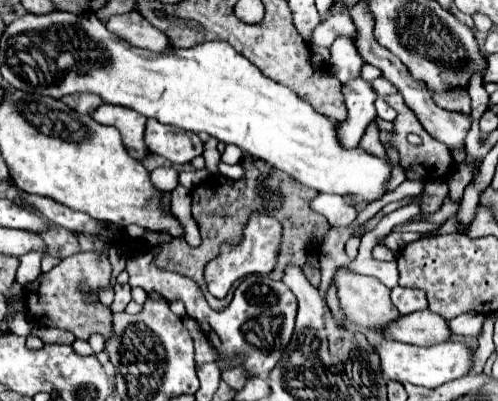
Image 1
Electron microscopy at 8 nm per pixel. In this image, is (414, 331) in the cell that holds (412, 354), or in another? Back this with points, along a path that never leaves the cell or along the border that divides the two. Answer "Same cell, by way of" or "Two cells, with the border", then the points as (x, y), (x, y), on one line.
Two cells, with the border (380, 337), (401, 341), (410, 345), (419, 345), (426, 347), (437, 345), (453, 339)

